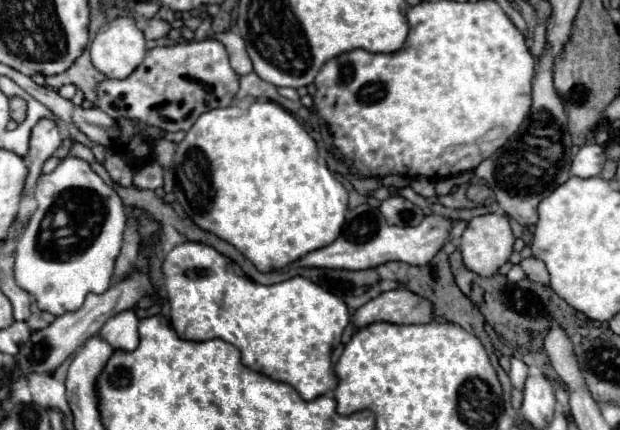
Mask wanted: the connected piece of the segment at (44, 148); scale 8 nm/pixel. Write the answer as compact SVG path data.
M44 117L32 127L30 149L28 149L30 165L28 165L28 177L24 181L24 195L28 193L28 189L34 187L36 179L42 173L44 161L56 153L56 149L62 145L62 141L64 141L64 135L54 119Z

